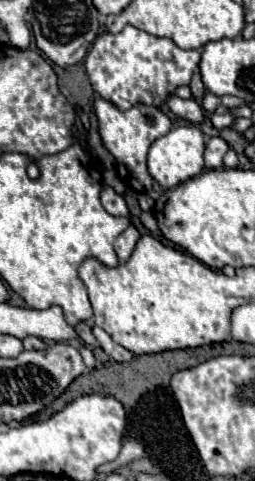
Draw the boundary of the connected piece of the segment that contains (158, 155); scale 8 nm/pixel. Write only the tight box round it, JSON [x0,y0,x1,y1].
[148,125,206,189]

